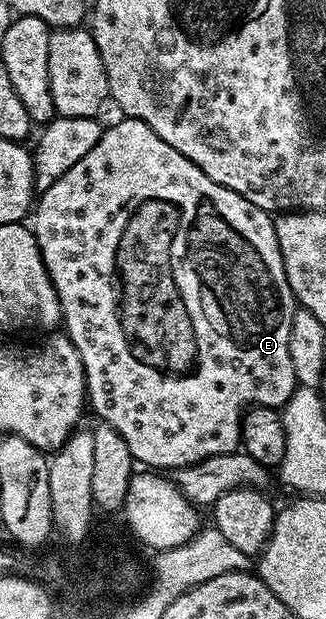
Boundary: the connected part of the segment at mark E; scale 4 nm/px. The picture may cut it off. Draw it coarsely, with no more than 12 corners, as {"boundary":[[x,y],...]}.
{"boundary":[[143,121],[31,230],[85,394],[180,469],[284,408],[274,216]]}

